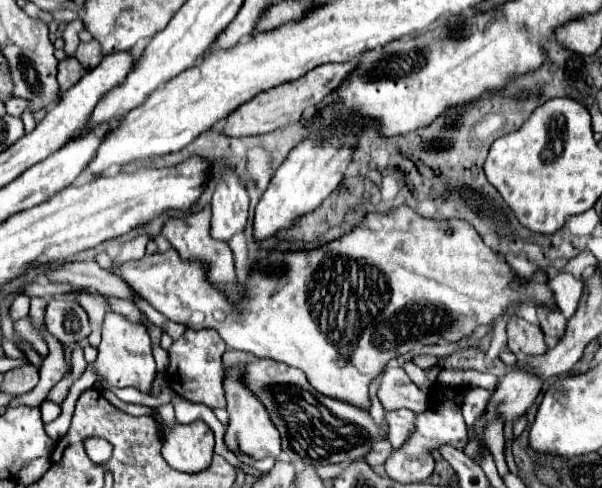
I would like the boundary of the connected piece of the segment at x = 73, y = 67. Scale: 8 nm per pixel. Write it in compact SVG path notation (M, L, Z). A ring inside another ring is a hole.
M67 56L67 58L59 60L59 66L57 66L57 82L59 82L61 94L67 92L83 74L85 74L85 70L83 70L83 66L75 58Z

